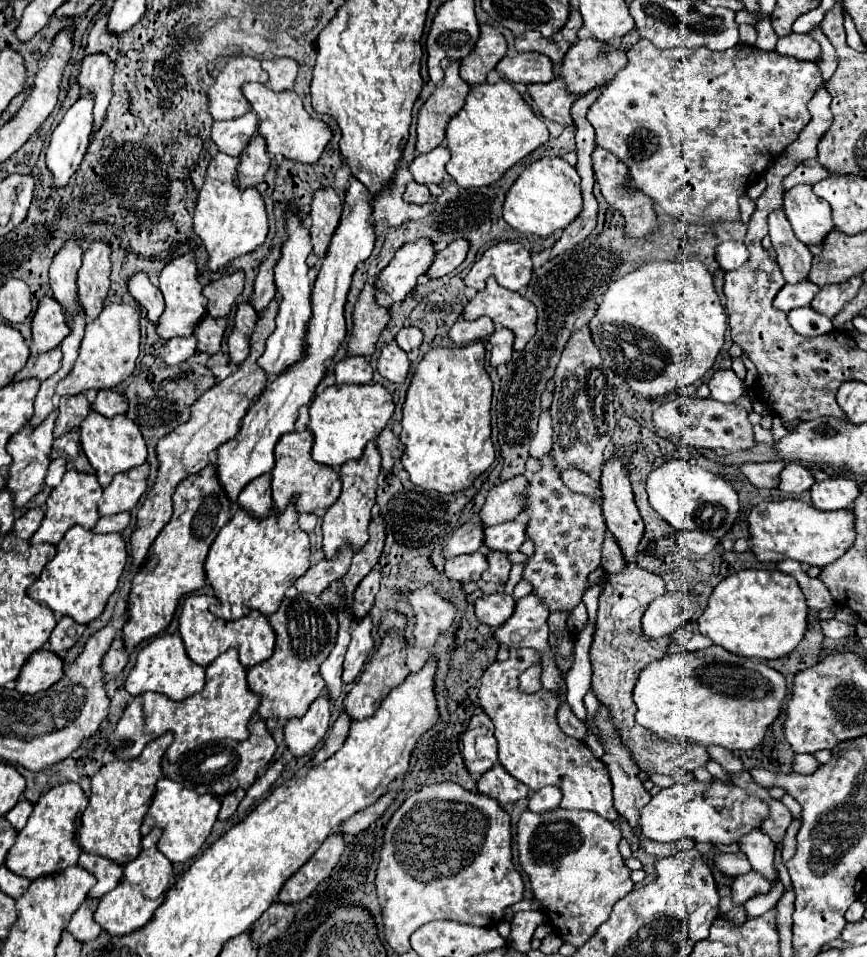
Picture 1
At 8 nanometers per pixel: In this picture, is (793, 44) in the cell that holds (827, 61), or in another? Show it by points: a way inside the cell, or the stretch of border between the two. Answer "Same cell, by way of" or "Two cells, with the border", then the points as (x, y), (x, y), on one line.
Two cells, with the border (808, 35), (820, 44), (821, 55), (817, 62)

